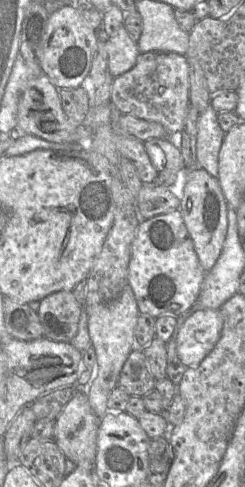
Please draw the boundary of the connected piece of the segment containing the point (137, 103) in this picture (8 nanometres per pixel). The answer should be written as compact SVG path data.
M174 52L140 53L132 69L114 78L110 102L122 114L160 123L176 139L182 132L189 108L188 60Z

